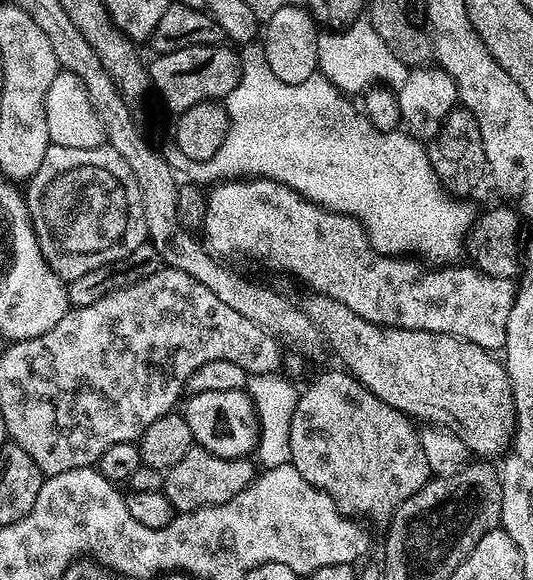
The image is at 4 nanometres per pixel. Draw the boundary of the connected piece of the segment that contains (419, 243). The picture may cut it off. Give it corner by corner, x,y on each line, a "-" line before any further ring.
249,43
239,50
240,66
242,67
242,75
238,79
238,87
234,87
234,91
230,91
230,95
226,98
226,108
228,111
228,130
225,138
222,139
222,147
218,147
218,151
214,155
210,155
210,159
205,161
195,161
194,159
186,159
180,157
175,162
174,169
177,174
185,173
189,182
195,182
201,187
211,186
213,183
223,183
233,179
263,179
266,181
277,181
286,187
293,189
295,193
299,193
307,201
312,201
315,205
320,205
323,209
330,209
333,213
344,213
347,217
353,217
355,221
360,222
360,226
364,229
364,234
368,236
368,241
377,253
383,253
389,257
399,258
401,255
411,255
413,258
421,259
425,257
428,261
436,261
432,263
452,263
460,252
465,252
466,238
471,234
472,226
478,216
477,210
472,210
467,205
467,200
461,199
459,196
453,195
444,188
442,182
438,179
438,175
434,171
434,167
428,162
427,148
415,137
409,137
407,132
393,131
384,132
376,130
371,122
367,120
364,113
359,108
356,109
351,105
349,98
341,93
339,89
334,87
334,83
330,83
325,77
314,76
306,79
306,83
298,83
291,85
290,83
282,83
282,79
278,79
278,75
274,75
274,71
270,71
270,67
266,63
266,55
264,54
263,44

